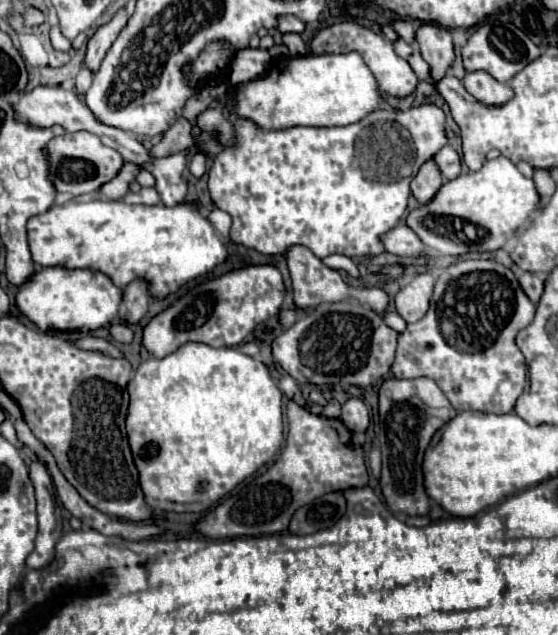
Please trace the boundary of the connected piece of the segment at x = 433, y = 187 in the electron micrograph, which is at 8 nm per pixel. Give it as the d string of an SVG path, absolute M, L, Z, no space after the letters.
M428 160L424 162L424 166L418 170L418 174L412 180L412 196L418 200L420 206L424 206L432 202L440 186L442 186L442 174L438 166L434 164L434 160Z

